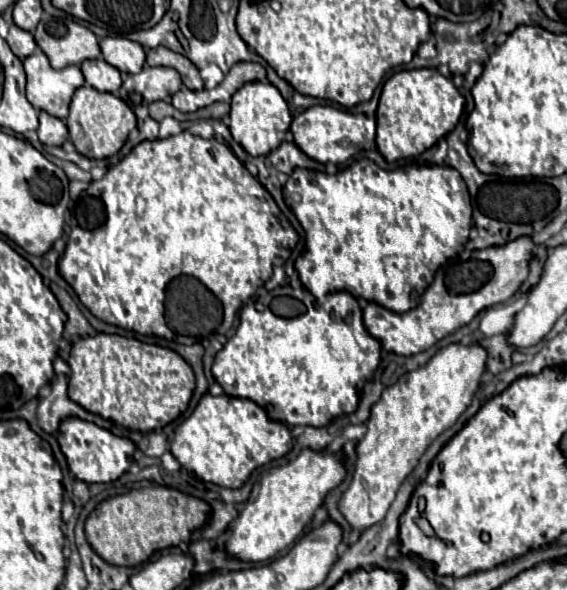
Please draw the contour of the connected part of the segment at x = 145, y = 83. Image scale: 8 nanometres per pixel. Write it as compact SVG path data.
M146 65L140 73L136 75L126 75L120 97L130 103L132 93L138 93L142 101L152 103L152 101L166 101L170 99L178 89L182 87L182 79L178 71L170 67L150 67Z

